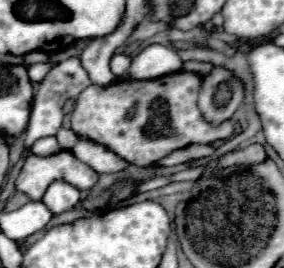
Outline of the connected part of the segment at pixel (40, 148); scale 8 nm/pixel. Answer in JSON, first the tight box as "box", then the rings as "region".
{"box":[32,136,60,156],"region":[[[54,136],[36,140],[36,142],[32,144],[32,154],[36,154],[36,156],[50,156],[52,152],[56,154],[58,150],[60,150],[60,146],[58,146],[58,140],[56,140]]]}

